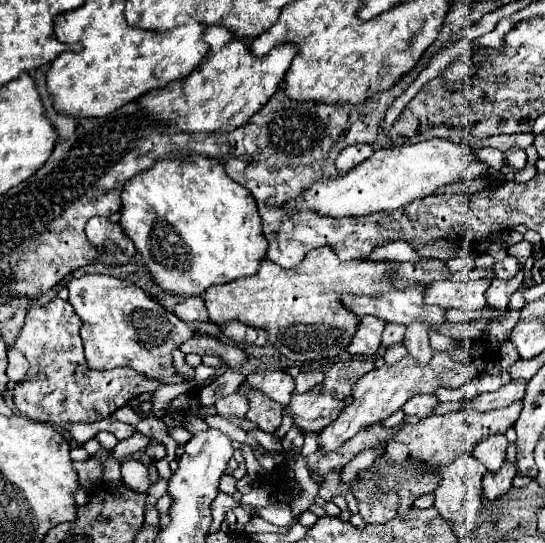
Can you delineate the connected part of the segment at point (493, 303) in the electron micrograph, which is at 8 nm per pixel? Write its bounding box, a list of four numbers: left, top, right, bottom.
[486,268,524,310]

